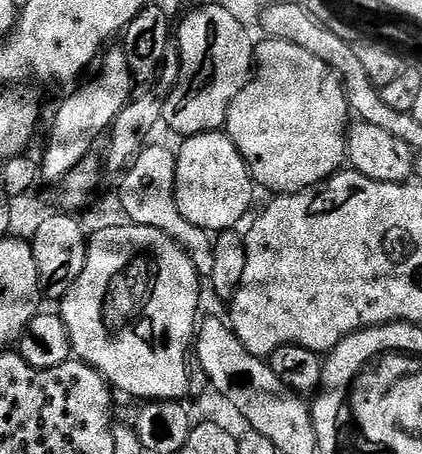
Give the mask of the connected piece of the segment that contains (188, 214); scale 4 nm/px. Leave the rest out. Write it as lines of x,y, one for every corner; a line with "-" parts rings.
221,130
205,131
181,140
182,148
177,148
175,161
175,199
180,213
192,225
209,233
221,233
239,226
238,222
250,211
250,202
254,199
256,184
250,178
250,170
244,157
236,149
229,135

